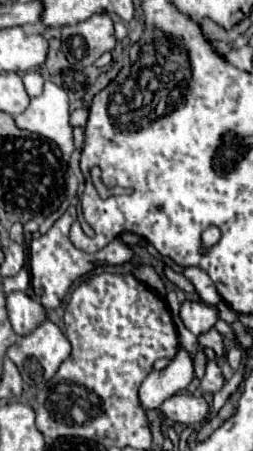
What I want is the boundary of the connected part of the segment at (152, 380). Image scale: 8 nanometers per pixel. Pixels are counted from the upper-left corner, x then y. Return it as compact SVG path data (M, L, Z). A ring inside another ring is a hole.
M179 349L173 357L173 363L161 371L151 371L141 383L139 401L143 409L159 409L165 399L173 397L193 381L193 363L191 355L185 349Z

